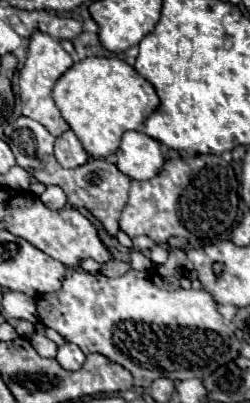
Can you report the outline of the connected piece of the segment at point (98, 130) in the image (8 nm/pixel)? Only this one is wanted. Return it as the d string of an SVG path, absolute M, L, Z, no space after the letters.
M117 56L85 58L75 62L55 84L53 100L93 158L115 154L127 130L141 130L161 100L151 82Z

